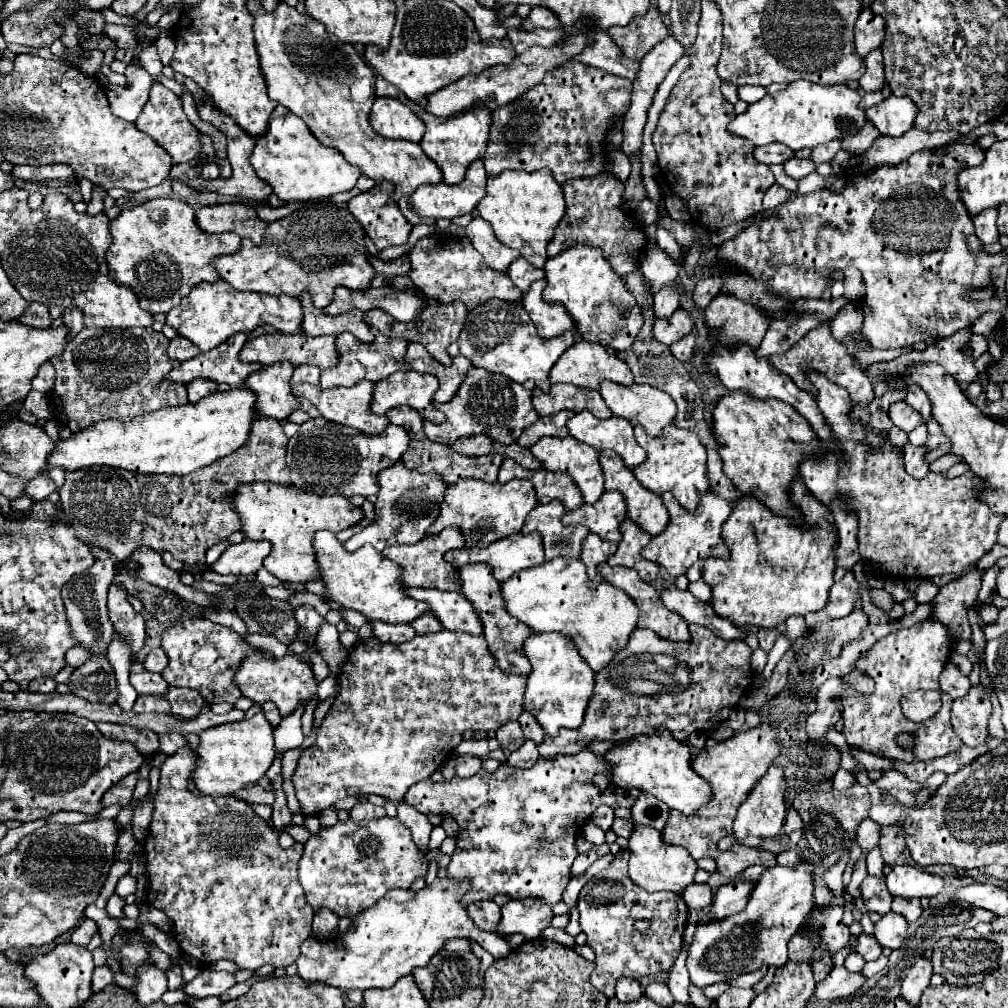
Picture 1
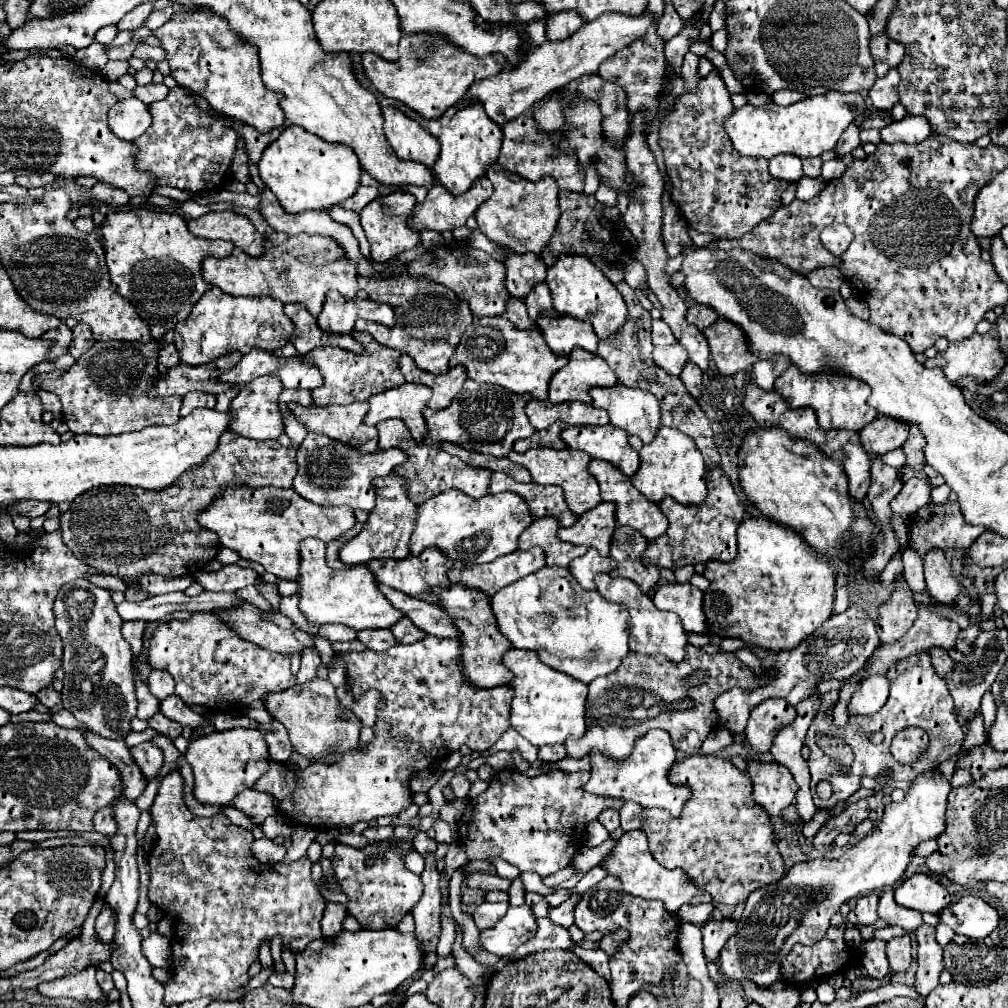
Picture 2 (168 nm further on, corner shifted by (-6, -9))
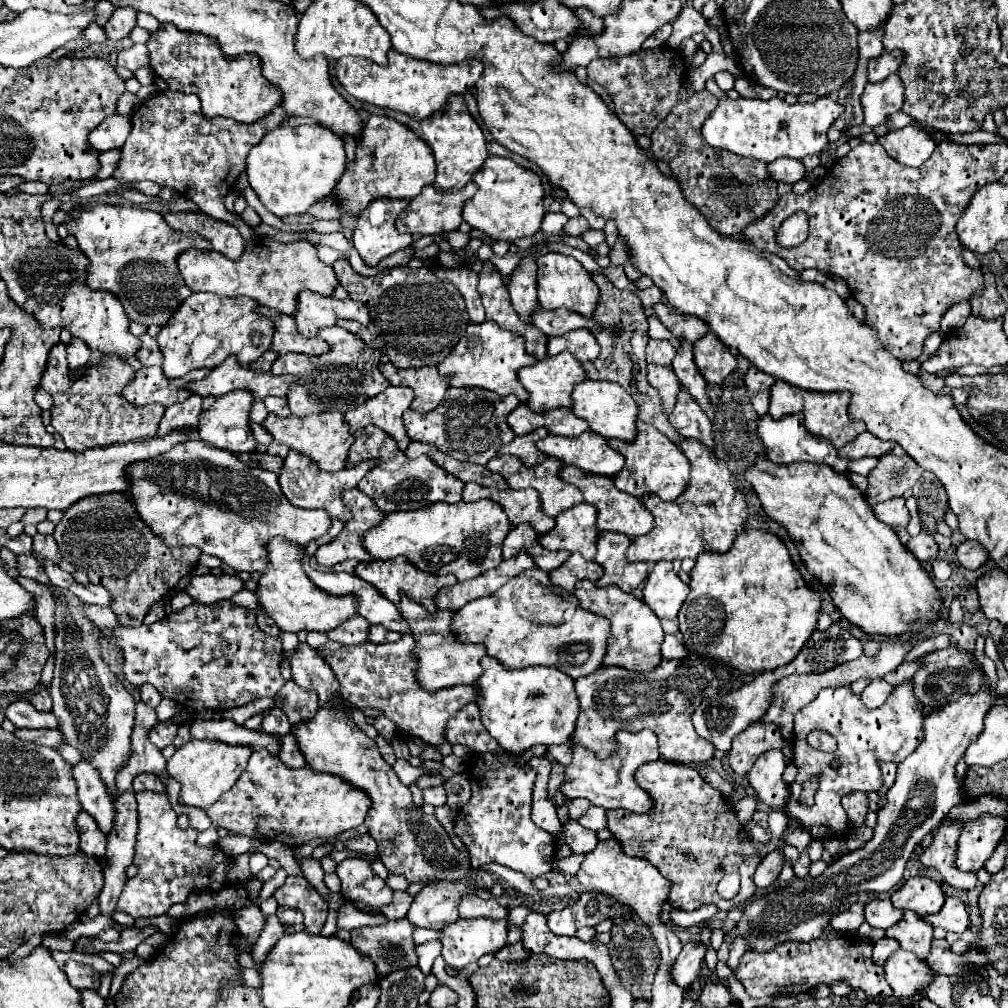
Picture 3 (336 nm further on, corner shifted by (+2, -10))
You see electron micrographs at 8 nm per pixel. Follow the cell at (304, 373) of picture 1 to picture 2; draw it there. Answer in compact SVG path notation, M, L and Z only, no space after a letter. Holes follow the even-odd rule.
M284 390L284 394L280 394L280 404L284 402L298 402L308 406L312 404L312 390Z

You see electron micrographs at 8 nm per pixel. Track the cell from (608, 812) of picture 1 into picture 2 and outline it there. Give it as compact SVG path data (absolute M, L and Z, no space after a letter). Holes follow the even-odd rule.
M604 810L604 812L598 816L598 822L600 822L606 830L610 830L610 832L614 832L614 830L620 826L618 812L616 812L616 810Z

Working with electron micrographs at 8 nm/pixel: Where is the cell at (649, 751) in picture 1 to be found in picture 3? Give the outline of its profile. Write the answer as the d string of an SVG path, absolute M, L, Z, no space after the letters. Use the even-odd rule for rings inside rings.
M650 729L630 733L630 731L618 731L616 733L616 751L606 757L598 759L594 751L574 743L572 745L572 761L564 771L564 783L558 787L566 799L588 799L592 805L604 807L604 809L628 809L632 813L648 813L652 811L652 799L638 787L634 773L640 765L652 763L660 757L656 735Z

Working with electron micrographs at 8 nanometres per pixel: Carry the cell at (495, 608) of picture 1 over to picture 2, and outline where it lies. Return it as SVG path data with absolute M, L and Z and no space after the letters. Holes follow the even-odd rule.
M452 584L448 588L438 586L434 594L442 600L442 604L448 608L450 616L454 618L458 630L460 630L460 640L464 644L462 650L462 670L468 682L480 686L480 688L494 688L494 686L504 686L508 684L508 670L504 670L504 664L500 658L512 648L508 638L504 638L496 626L496 616L492 614L490 606L490 596L480 594L476 590L470 590L468 586Z

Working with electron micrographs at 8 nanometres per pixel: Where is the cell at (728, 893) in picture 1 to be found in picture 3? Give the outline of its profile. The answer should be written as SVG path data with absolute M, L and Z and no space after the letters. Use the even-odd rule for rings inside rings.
M686 943L676 957L676 963L672 965L672 979L680 987L690 987L704 965L704 955L706 955L706 945L696 945L696 943Z

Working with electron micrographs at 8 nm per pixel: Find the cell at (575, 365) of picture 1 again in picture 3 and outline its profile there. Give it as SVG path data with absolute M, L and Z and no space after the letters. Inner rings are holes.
M564 351L556 357L546 357L542 361L536 361L530 367L522 367L518 371L518 377L520 377L520 383L524 385L524 389L530 393L526 405L536 413L546 413L546 411L556 409L556 407L572 407L572 399L570 399L572 387L576 383L584 381L586 373L582 369L582 363L578 363L574 359L574 355Z

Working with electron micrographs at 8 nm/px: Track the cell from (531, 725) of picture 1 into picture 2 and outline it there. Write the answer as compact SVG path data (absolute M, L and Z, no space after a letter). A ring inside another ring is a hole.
M544 746L544 748L540 748L540 750L538 750L538 760L542 760L542 762L556 762L556 760L566 758L564 754L566 754L566 752L564 752L564 748L562 748L562 746L560 746L560 754L554 754L552 746Z

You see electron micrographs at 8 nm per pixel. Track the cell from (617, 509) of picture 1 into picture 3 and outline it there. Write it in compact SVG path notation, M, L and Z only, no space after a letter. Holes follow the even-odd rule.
M580 503L556 517L556 527L538 537L538 543L550 551L578 551L584 559L596 555L596 509Z

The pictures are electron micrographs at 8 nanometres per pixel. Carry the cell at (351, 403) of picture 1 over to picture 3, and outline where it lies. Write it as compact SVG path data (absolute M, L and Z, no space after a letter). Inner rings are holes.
M270 413L264 419L262 427L274 437L274 441L288 445L290 449L300 451L302 455L308 455L308 459L312 459L320 471L344 469L348 449L354 441L354 435L348 431L348 425L344 423L342 413L320 413L320 415L308 415L308 417L292 417L290 415L286 419L280 419Z

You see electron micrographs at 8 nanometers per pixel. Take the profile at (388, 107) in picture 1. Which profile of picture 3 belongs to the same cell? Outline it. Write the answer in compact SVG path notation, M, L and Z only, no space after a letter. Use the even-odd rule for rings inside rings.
M372 115L364 123L358 137L354 163L346 165L340 183L336 183L336 191L332 191L332 197L338 201L344 213L358 217L368 203L378 197L414 199L422 187L434 183L434 175L432 151L422 139L416 139L408 127L402 127L402 123L394 121L392 117Z

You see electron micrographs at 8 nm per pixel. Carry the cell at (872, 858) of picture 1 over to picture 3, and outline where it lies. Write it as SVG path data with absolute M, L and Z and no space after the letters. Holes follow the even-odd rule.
M872 899L872 901L868 901L866 907L864 907L864 913L866 913L866 921L872 927L878 927L878 929L888 929L896 921L900 921L900 917L902 917L902 911L896 911L892 907L890 899L878 899L878 901Z

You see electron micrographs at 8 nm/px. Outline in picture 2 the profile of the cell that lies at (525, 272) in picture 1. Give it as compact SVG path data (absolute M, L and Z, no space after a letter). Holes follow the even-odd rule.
M540 282L536 284L530 294L526 296L526 306L528 306L528 314L532 320L536 320L540 314L550 314L556 316L556 312L552 310L552 302L550 302L550 294L548 294L548 284Z

